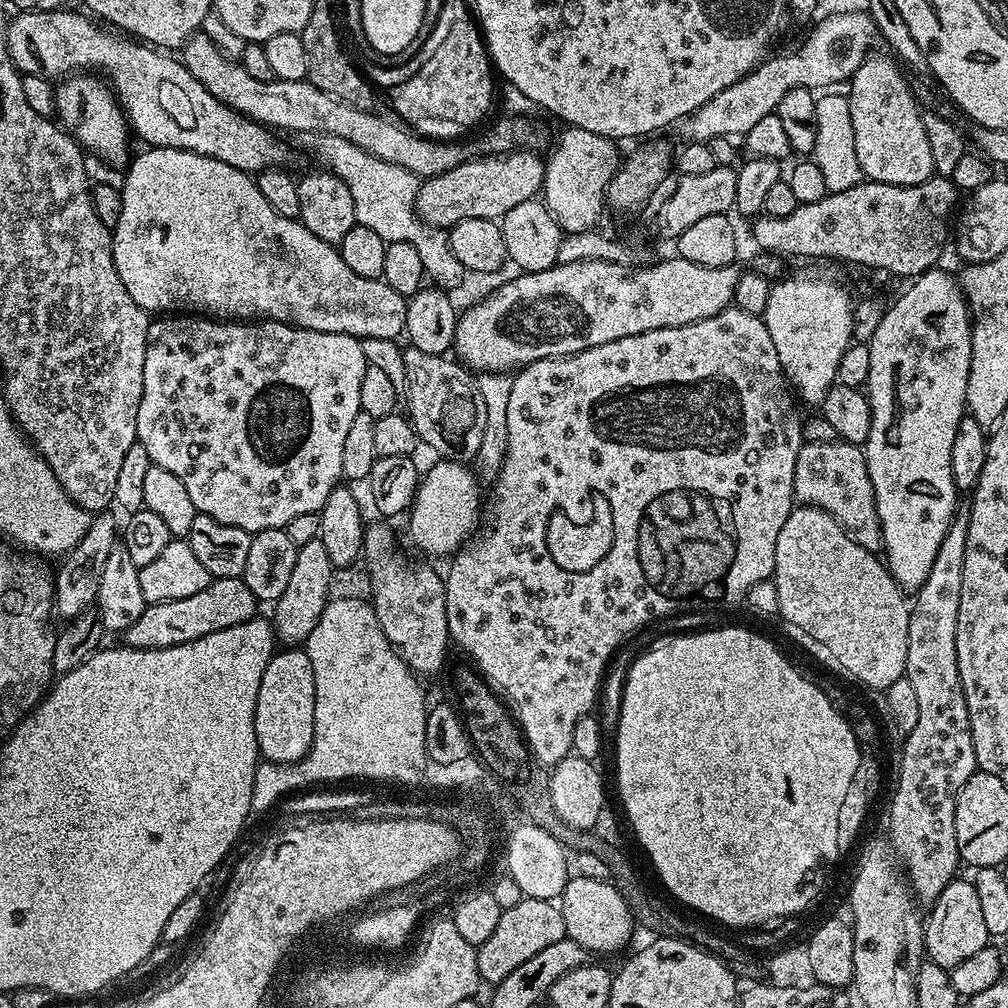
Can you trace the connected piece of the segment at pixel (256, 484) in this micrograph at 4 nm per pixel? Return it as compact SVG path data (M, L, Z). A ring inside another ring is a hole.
M164 314L148 325L148 345L144 363L144 389L142 402L138 406L136 439L146 446L153 465L170 470L186 486L190 502L194 502L197 513L209 516L226 526L238 526L250 533L264 528L287 529L298 514L319 512L320 507L342 480L342 445L346 434L360 412L362 374L368 368L363 356L361 341L354 336L319 332L309 328L293 328L280 320L261 319L259 322L225 322L219 318L205 318L200 314Z

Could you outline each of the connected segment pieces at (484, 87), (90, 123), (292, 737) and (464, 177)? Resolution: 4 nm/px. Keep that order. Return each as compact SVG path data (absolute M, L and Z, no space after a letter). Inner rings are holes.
M461 18L454 22L442 47L422 65L422 70L414 78L387 89L386 96L395 115L407 127L422 136L451 141L470 131L491 110L492 76L494 68L477 21Z
M76 74L65 79L58 88L59 103L64 103L64 112L68 116L80 116L76 124L74 136L89 153L95 154L100 160L112 166L120 166L129 159L128 136L130 125L120 107L113 89L107 83L95 80L92 74ZM128 156L128 157L127 157ZM125 159L125 160L124 160ZM124 160L124 161L123 161Z
M292 646L273 655L258 686L254 734L261 757L276 766L294 764L308 755L314 738L314 666L307 651Z
M521 150L509 154L488 154L484 160L469 158L464 163L454 166L437 176L427 177L417 190L414 203L416 203L415 215L423 220L425 224L432 224L436 228L450 230L458 222L466 222L466 218L486 218L487 220L499 221L518 202L537 199L544 187L545 161L539 160L533 151Z

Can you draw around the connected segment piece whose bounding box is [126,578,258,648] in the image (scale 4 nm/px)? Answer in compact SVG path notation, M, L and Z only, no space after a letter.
M213 579L206 590L198 590L198 594L190 594L190 598L178 598L144 607L138 622L134 622L134 626L127 630L126 644L129 648L169 648L194 642L194 638L202 638L206 634L214 634L218 630L226 630L253 619L257 615L256 607L256 596L250 594L250 586L246 586L243 579Z

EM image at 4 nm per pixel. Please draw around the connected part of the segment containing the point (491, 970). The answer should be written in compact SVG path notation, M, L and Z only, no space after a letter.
M527 898L520 900L518 906L510 906L501 911L494 934L490 934L490 938L486 938L486 942L482 942L476 948L481 981L488 986L500 984L502 978L518 970L522 962L534 958L534 954L539 954L541 950L546 950L546 946L562 939L565 939L564 919L553 901Z

